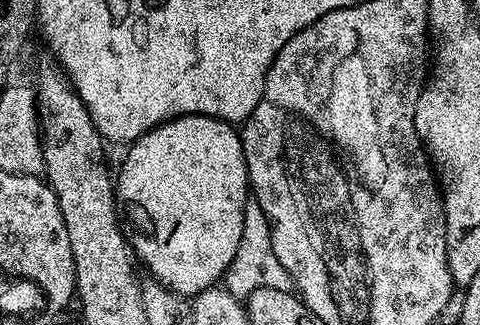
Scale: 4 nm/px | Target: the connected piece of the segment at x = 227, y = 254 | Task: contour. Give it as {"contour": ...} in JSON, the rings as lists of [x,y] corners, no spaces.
{"contour":[[[178,116],[167,124],[161,124],[152,131],[144,133],[139,140],[133,141],[125,152],[126,157],[122,160],[122,169],[116,172],[116,196],[124,205],[125,219],[127,216],[131,226],[134,227],[134,233],[129,233],[128,236],[133,255],[137,257],[140,264],[140,259],[142,259],[143,266],[150,271],[149,275],[153,279],[181,296],[193,298],[199,296],[204,289],[215,287],[230,271],[230,263],[236,258],[236,246],[240,246],[240,234],[244,230],[244,210],[248,203],[250,175],[246,169],[239,129],[233,123],[218,120],[214,116]]]}

